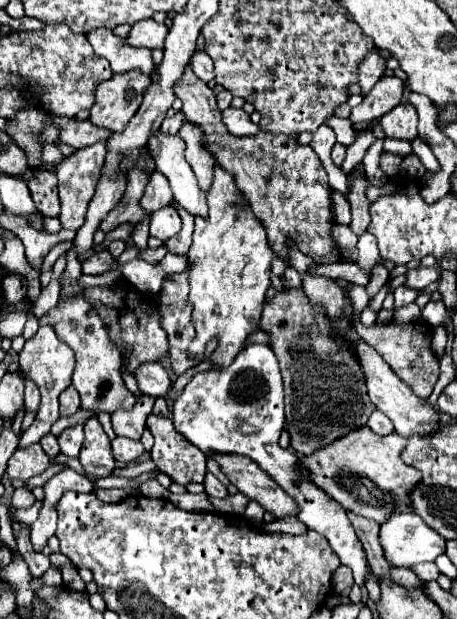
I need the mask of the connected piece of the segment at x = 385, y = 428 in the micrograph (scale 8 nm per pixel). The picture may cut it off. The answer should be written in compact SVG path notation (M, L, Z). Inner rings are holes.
M375 409L375 411L371 413L371 419L367 421L367 427L369 427L371 431L379 433L379 435L389 435L389 433L393 433L391 419L389 419L385 413L381 413L379 409Z

